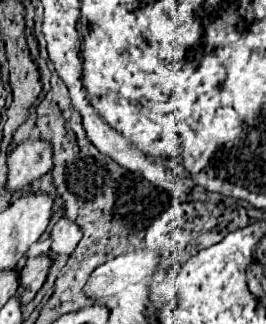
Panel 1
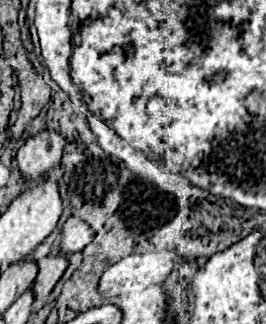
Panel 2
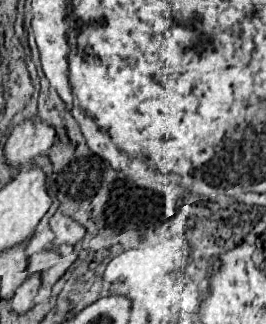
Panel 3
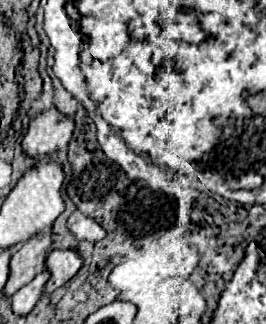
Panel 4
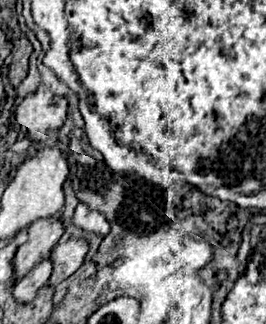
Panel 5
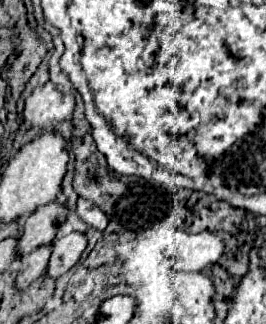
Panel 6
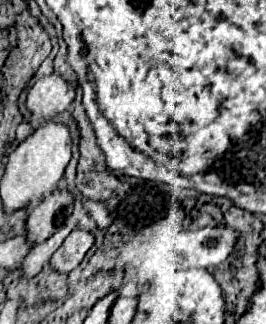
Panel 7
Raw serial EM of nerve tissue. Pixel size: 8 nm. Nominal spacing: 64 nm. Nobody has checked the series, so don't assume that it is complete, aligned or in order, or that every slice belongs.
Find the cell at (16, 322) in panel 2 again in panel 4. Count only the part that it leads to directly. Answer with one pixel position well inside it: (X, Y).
(24, 300)

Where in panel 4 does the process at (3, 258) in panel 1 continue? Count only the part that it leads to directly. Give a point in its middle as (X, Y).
(33, 205)

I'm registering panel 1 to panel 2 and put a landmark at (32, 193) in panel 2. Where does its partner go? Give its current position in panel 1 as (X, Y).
(25, 190)

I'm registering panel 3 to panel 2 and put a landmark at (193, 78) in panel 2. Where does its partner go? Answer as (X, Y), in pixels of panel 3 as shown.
(192, 84)

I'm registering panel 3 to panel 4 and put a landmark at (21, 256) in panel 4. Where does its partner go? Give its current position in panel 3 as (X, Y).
(7, 253)

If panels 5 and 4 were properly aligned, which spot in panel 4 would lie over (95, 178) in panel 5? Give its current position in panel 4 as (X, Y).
(95, 181)

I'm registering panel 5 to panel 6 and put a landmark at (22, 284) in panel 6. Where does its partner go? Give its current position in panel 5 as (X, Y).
(28, 287)

